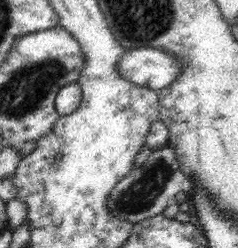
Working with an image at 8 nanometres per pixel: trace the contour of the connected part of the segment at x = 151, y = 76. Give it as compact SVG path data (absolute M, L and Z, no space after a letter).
M132 48L122 54L115 70L127 82L159 92L172 84L179 74L179 64L174 55L159 48Z

